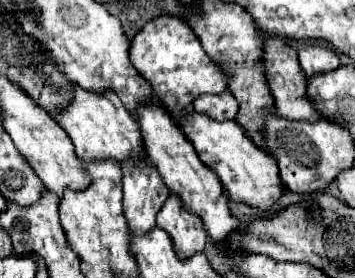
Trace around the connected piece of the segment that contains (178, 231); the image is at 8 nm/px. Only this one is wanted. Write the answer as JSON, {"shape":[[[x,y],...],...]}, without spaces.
{"shape":[[[170,195],[164,207],[158,213],[158,227],[164,229],[174,245],[174,251],[180,259],[190,259],[196,253],[204,251],[206,245],[206,231],[200,219],[186,211],[186,207]]]}

